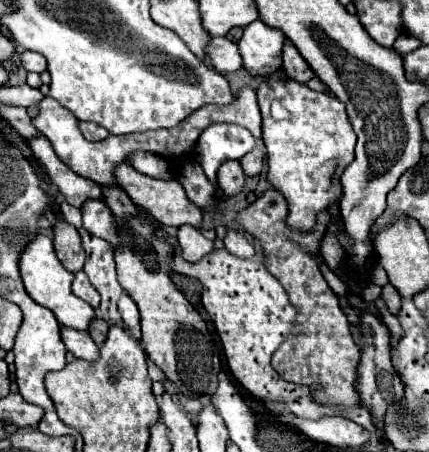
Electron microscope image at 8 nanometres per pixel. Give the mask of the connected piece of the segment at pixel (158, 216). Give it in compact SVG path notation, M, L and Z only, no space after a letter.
M120 163L114 167L114 179L116 179L116 185L120 185L128 197L142 209L146 209L156 221L160 221L160 225L168 225L168 227L180 227L184 223L188 225L194 225L194 227L200 227L200 221L202 221L202 211L200 207L196 207L192 201L188 201L186 193L184 193L184 187L176 181L176 179L170 179L170 181L164 181L164 179L152 179L152 177L146 177L142 173L138 173L132 165L128 163Z

